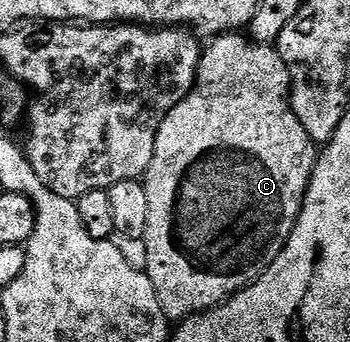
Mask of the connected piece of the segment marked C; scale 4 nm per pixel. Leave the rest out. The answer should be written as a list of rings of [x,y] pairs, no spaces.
[[[238,31],[220,33],[207,45],[210,46],[201,50],[198,59],[198,78],[194,81],[192,91],[180,103],[176,103],[176,107],[172,107],[170,114],[160,123],[156,151],[144,178],[148,195],[148,227],[142,236],[148,251],[145,271],[148,279],[152,279],[152,287],[156,287],[160,307],[170,323],[181,323],[188,317],[206,313],[224,304],[241,289],[247,289],[272,264],[292,235],[314,174],[314,164],[318,162],[316,143],[308,131],[300,127],[300,119],[296,119],[290,106],[290,72],[277,48],[270,43],[259,43]]]

